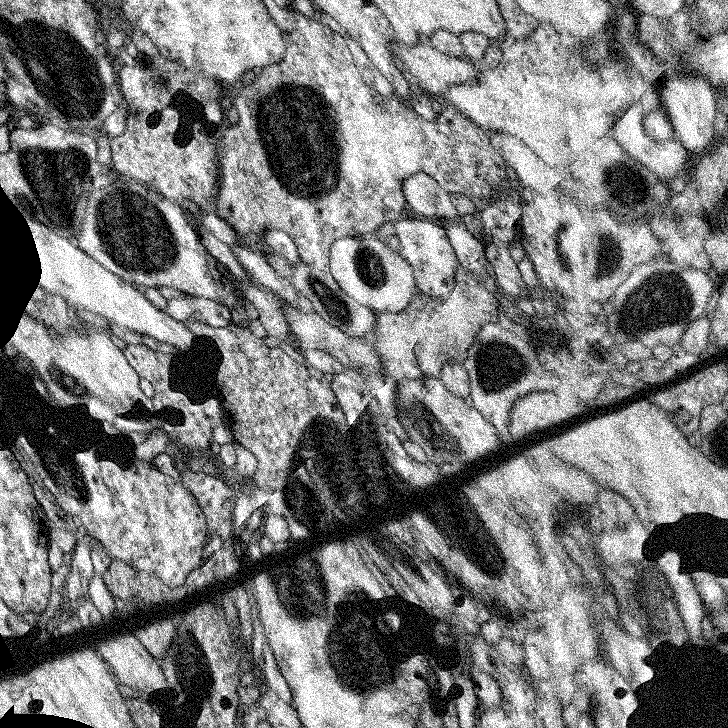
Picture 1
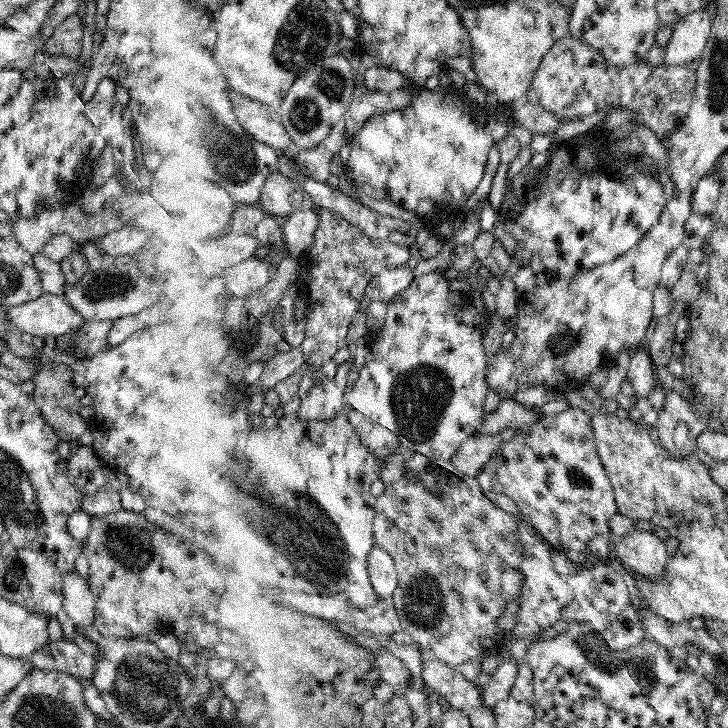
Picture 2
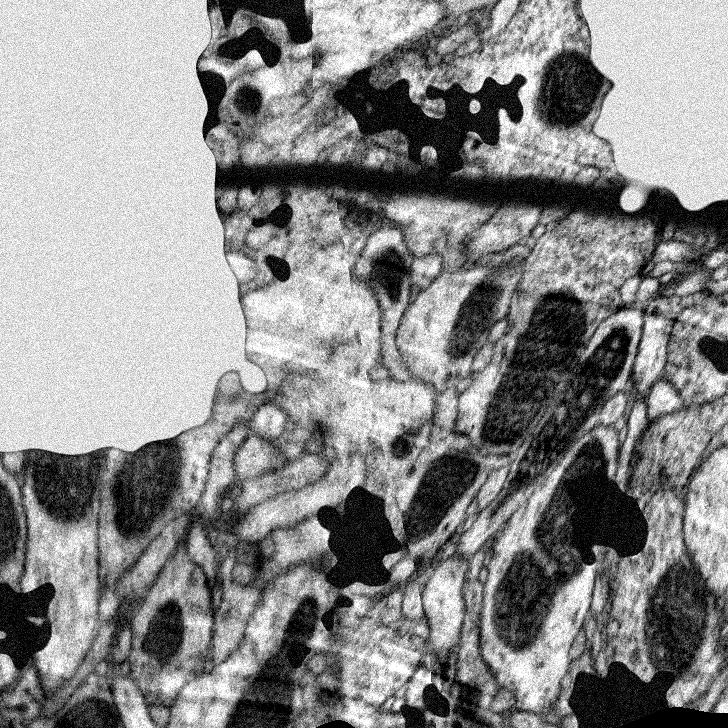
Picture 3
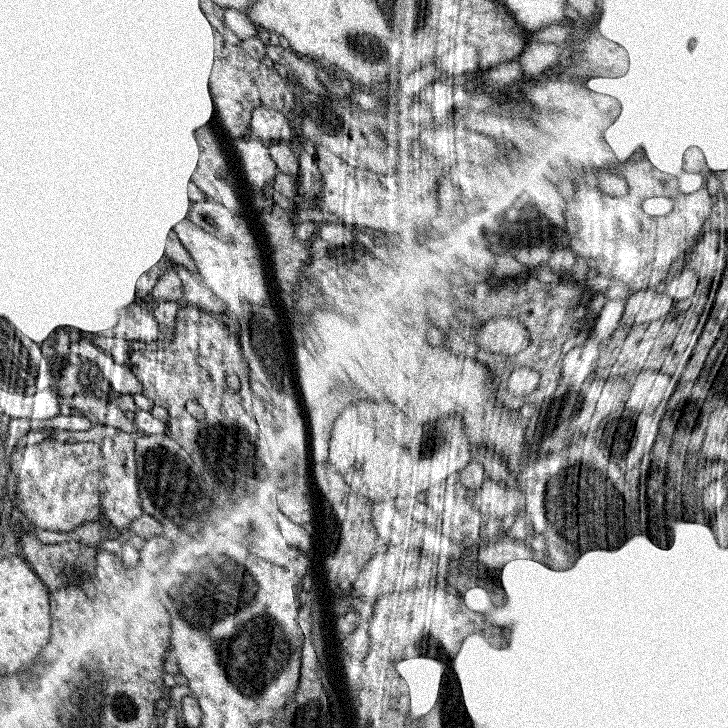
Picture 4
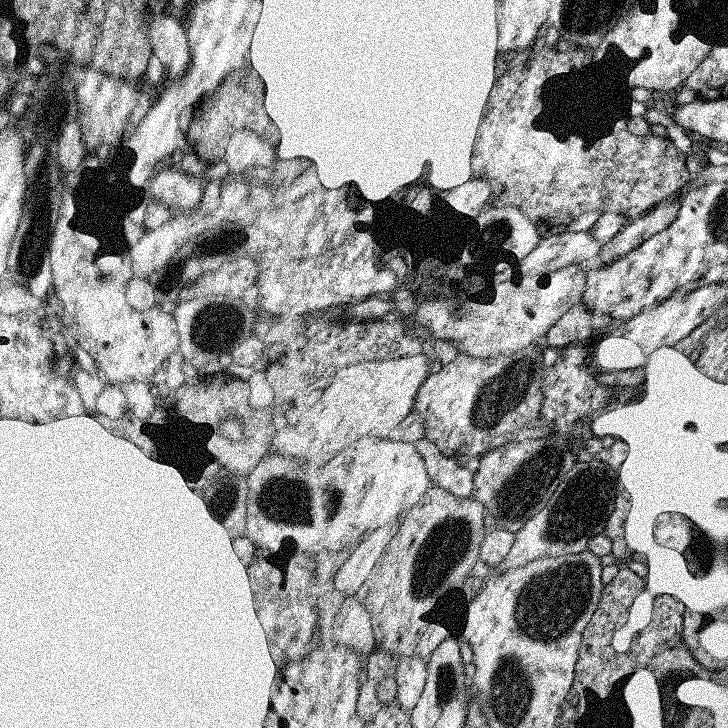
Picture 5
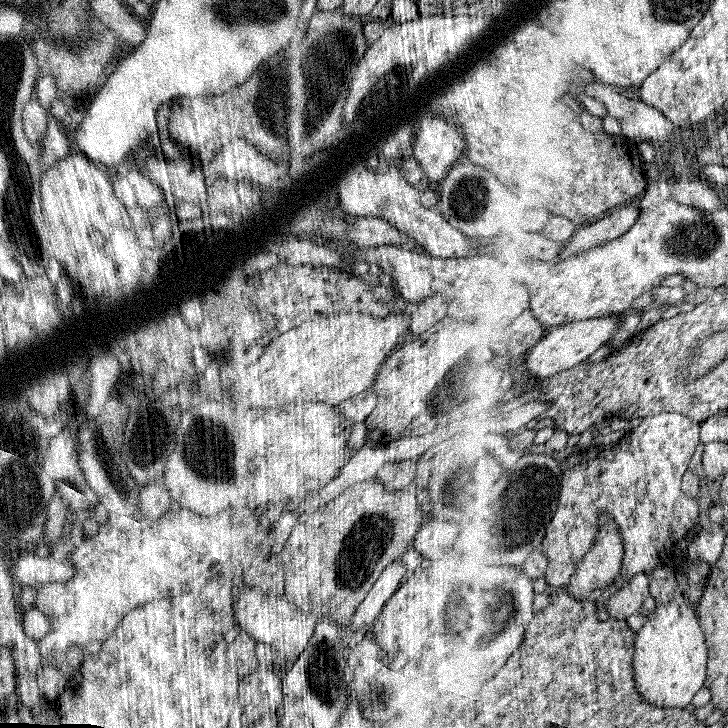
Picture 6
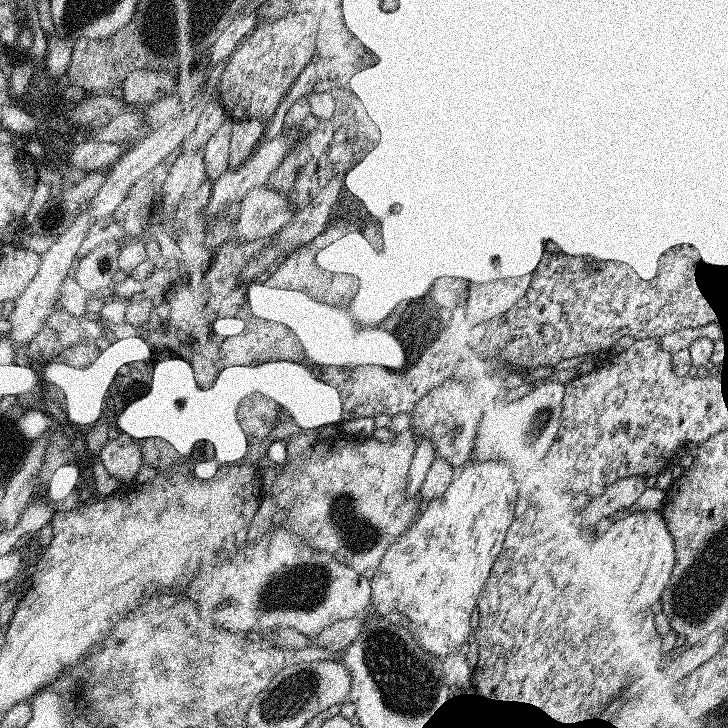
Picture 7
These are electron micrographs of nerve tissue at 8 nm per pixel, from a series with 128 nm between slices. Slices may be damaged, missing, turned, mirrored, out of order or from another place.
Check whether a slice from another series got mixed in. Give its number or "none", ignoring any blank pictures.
2

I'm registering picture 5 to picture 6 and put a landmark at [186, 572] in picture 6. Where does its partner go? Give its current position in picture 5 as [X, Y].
[318, 621]

